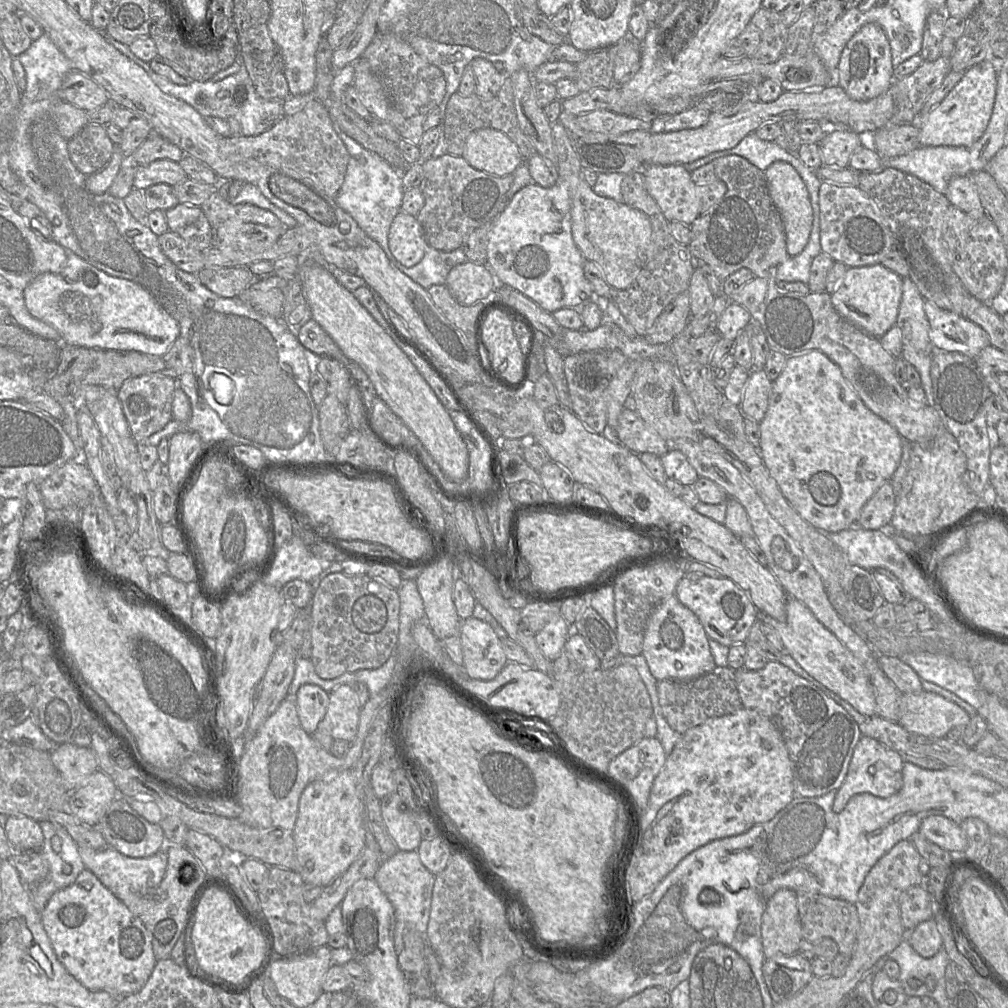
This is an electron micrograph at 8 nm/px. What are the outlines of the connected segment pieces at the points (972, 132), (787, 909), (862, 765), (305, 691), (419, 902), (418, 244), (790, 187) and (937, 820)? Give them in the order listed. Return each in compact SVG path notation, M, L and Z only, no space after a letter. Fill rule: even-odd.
M989 57L964 72L961 80L928 115L920 128L920 147L968 146L984 132L993 113L1001 62L1003 60Z
M781 888L767 901L762 916L761 940L764 955L771 958L797 953L802 939L796 892Z
M863 735L854 749L847 776L836 792L833 810L841 812L850 798L856 794L870 793L881 798L896 794L903 786L903 765L904 760L899 752L886 747L874 738Z
M315 684L302 685L296 694L296 706L300 724L304 731L312 735L324 718L330 694Z
M397 851L381 862L374 880L392 904L396 922L405 922L406 928L415 928L426 937L430 918L435 875L421 863L417 851Z
M399 212L388 233L388 248L393 258L405 267L413 267L423 259L427 247L416 216Z
M776 161L764 170L769 194L779 210L786 232L790 256L800 254L809 241L813 224L813 209L807 187L797 170L789 163Z
M942 815L925 818L918 832L949 852L963 853L967 846L967 839L960 825Z

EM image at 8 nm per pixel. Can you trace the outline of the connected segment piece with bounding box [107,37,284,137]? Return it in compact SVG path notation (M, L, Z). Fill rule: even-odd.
M111 37L107 40L123 55L143 68L152 81L164 93L181 99L195 108L204 118L216 117L227 119L235 117L241 124L242 136L257 136L271 128L278 120L284 116L283 102L284 99L264 100L258 96L255 87L245 70L239 70L236 74L230 75L220 81L192 81L187 85L179 85L168 78L155 73L149 63L138 58L129 48L129 45L120 43Z

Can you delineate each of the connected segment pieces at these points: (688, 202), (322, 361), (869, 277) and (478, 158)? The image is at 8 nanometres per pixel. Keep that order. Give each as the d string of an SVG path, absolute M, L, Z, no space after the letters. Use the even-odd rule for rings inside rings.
M681 164L648 165L643 166L642 170L645 189L669 222L692 224L698 217L708 212L727 191L727 185L723 181L715 181L706 186L695 184L691 179L691 173Z
M321 356L317 360L316 372L325 379L328 394L335 395L346 407L349 391L355 387L346 367L333 358Z
M881 264L849 267L839 285L830 293L836 311L846 320L875 337L895 326L902 297L903 279Z
M485 128L471 133L462 157L475 169L496 176L511 175L524 159L504 133Z

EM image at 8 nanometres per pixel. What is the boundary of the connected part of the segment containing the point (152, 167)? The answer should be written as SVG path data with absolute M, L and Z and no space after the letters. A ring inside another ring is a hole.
M156 160L138 168L134 177L134 189L144 191L157 184L176 186L186 178L179 162Z

